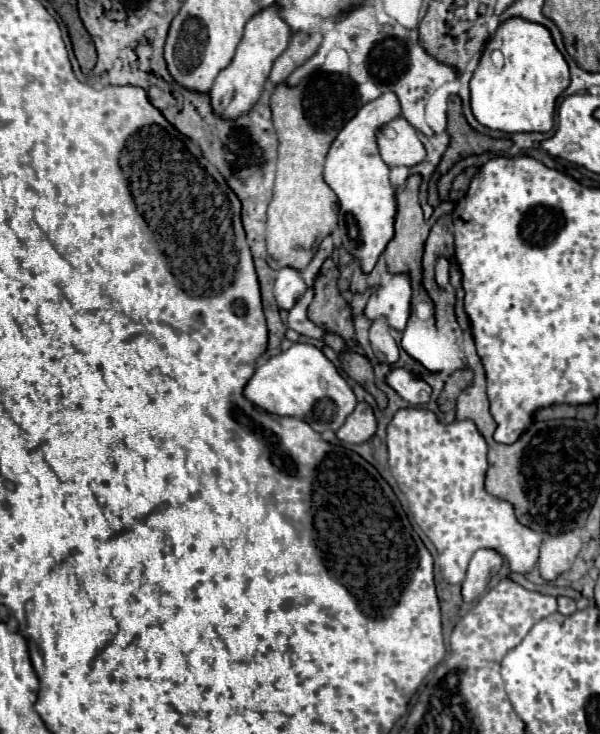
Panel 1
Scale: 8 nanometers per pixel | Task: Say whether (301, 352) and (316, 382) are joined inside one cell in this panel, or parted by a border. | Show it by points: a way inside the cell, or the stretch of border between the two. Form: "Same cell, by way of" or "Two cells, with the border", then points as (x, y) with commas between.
Same cell, by way of (299, 368)

